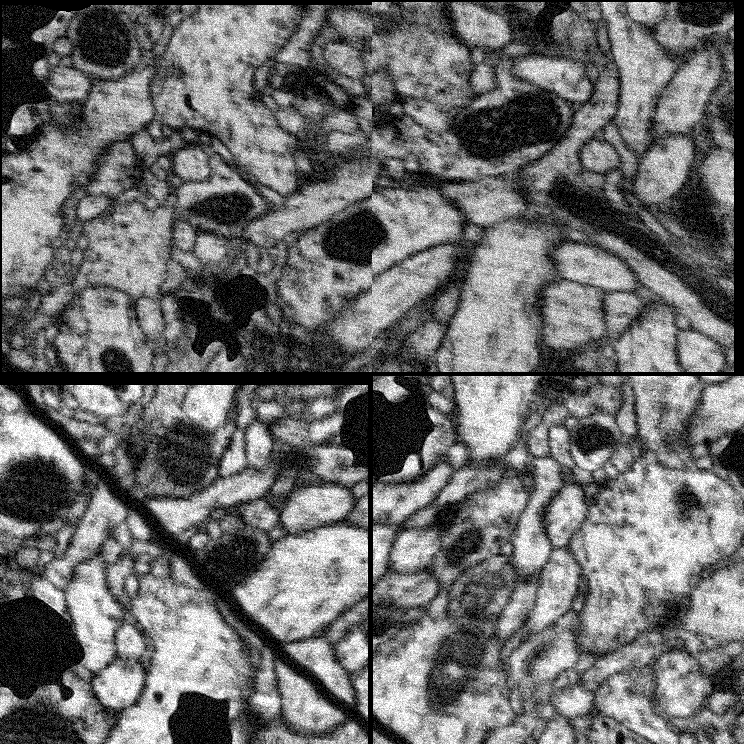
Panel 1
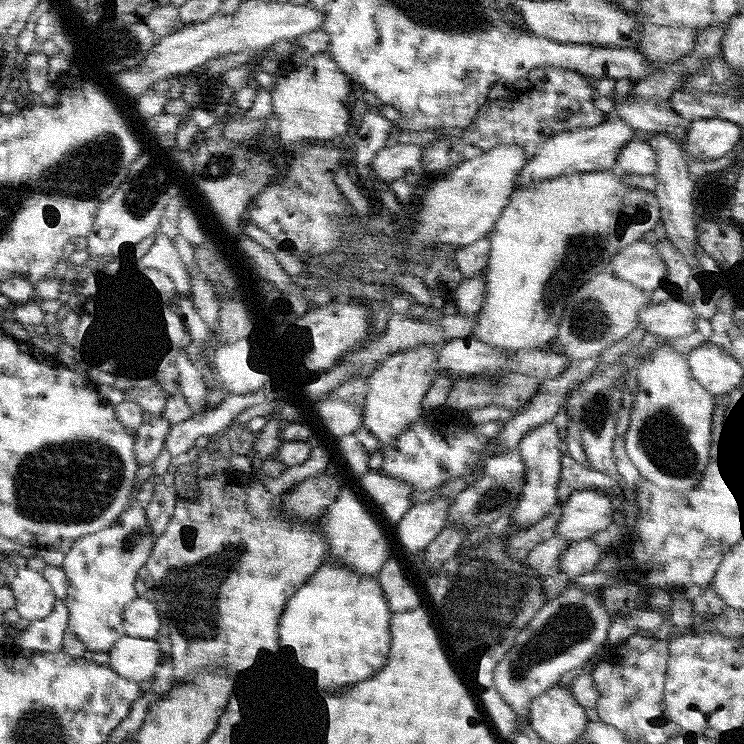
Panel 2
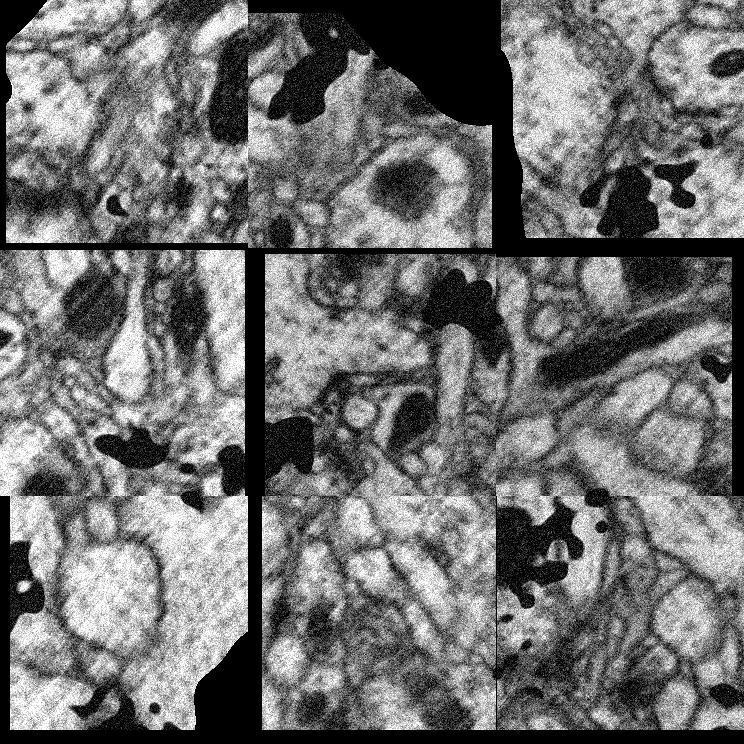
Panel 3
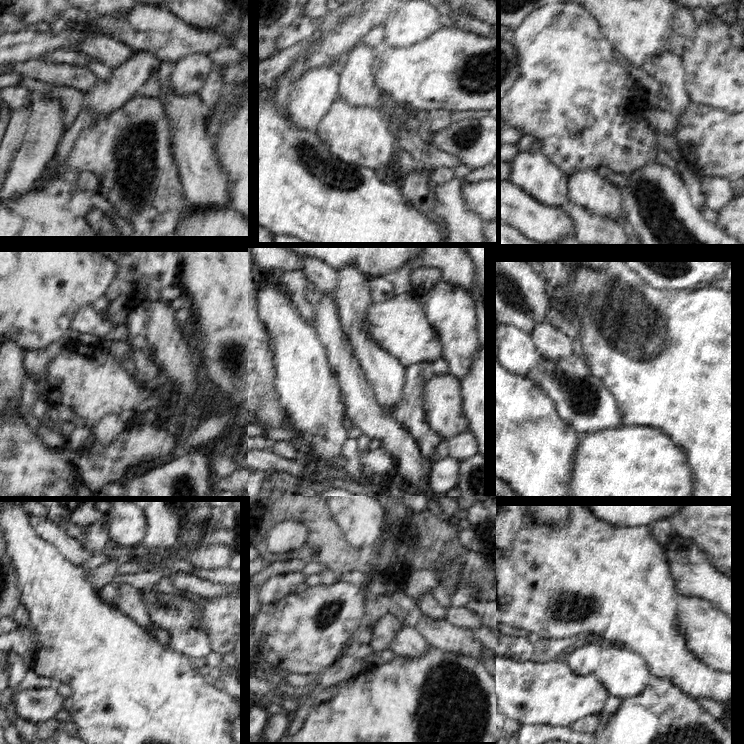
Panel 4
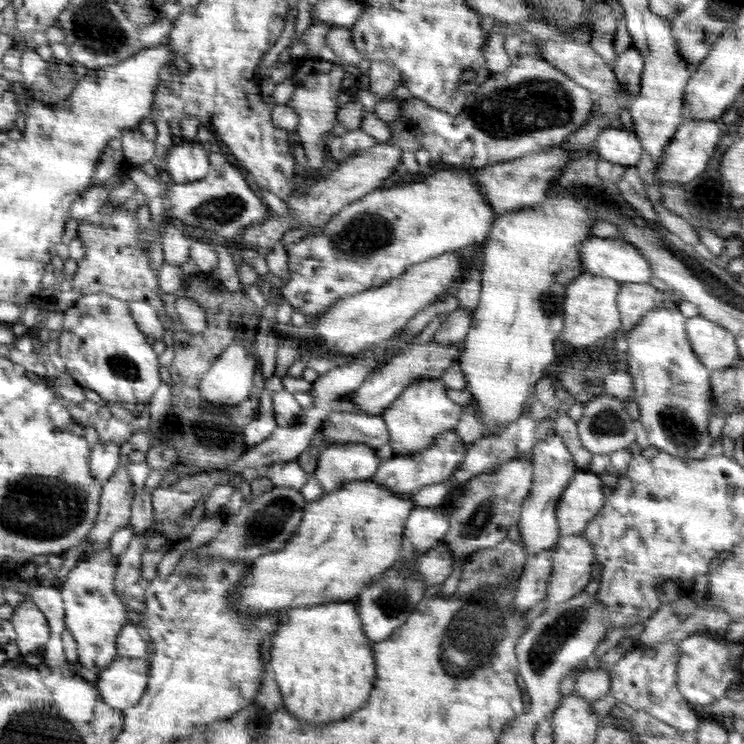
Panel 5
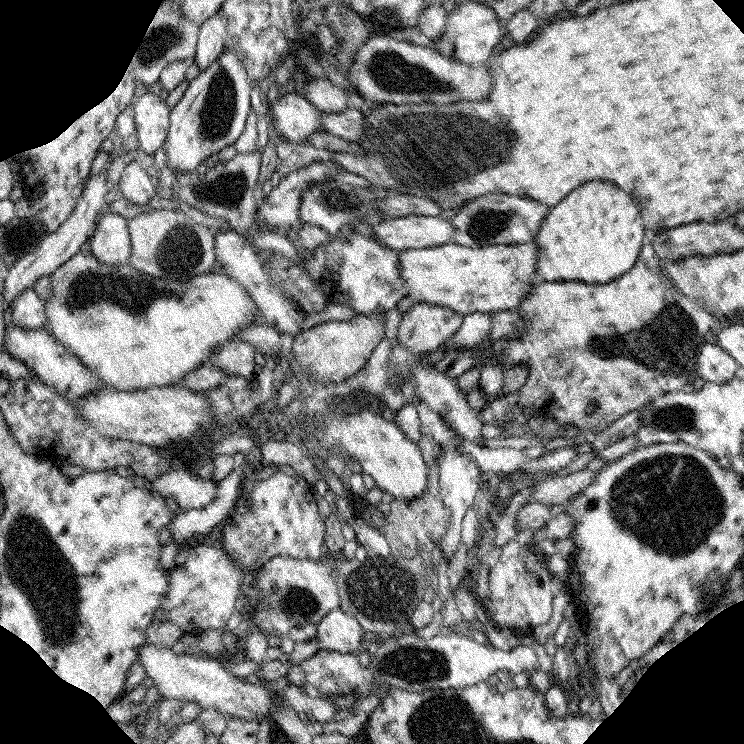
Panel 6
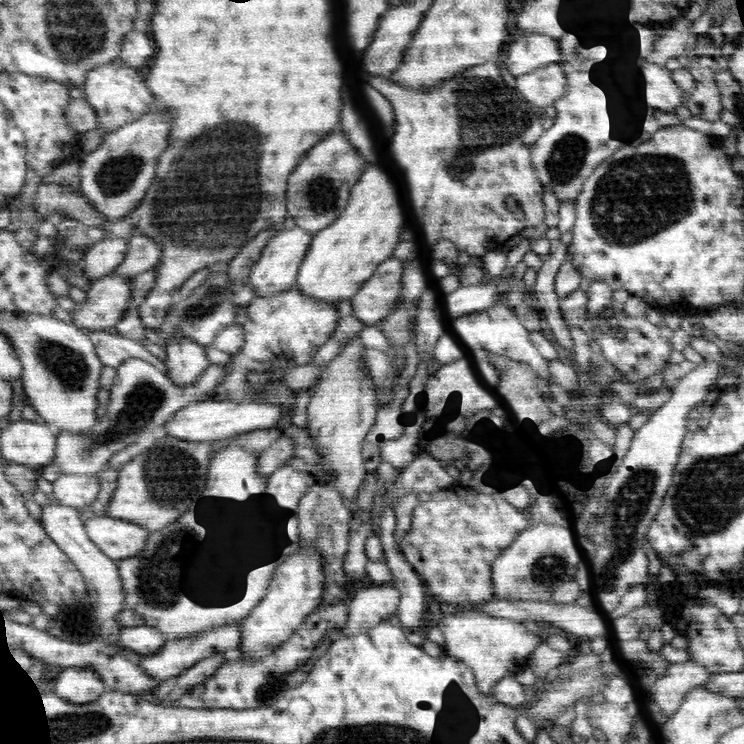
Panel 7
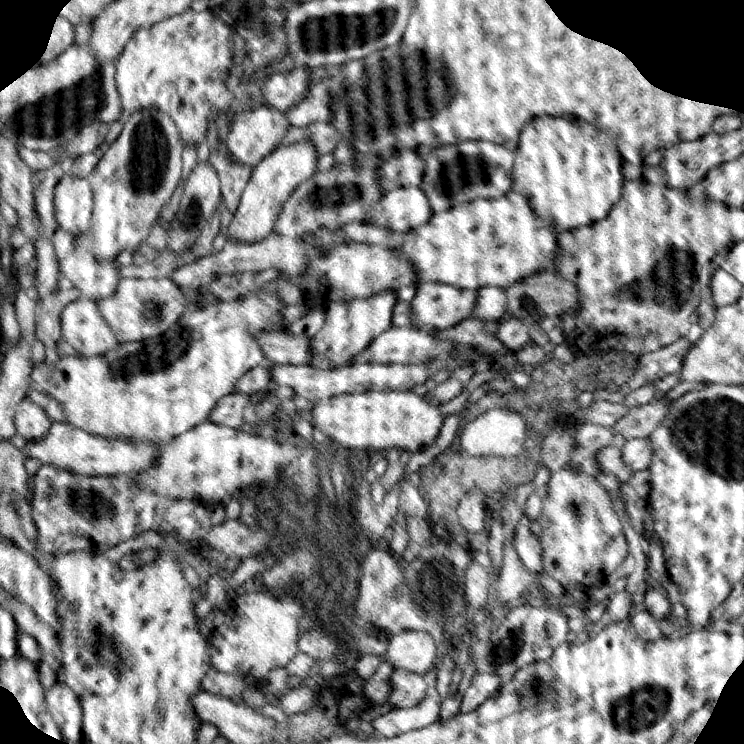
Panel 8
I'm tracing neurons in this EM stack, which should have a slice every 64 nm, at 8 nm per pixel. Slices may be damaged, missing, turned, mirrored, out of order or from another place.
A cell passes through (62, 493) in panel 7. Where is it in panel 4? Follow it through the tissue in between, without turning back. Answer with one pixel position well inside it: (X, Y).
(357, 84)

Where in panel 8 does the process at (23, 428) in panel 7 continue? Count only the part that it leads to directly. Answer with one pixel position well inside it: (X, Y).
(73, 206)

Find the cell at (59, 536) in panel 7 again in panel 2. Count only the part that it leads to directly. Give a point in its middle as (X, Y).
(674, 192)

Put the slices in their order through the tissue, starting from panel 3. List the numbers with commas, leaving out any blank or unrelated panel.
3, 1, 5, 4, 8, 2, 6, 7

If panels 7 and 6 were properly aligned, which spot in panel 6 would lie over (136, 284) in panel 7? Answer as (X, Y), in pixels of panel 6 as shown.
(309, 130)

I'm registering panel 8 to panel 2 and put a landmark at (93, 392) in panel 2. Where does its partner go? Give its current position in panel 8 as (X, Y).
(647, 497)

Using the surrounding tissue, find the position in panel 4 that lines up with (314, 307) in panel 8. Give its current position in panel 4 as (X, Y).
(401, 287)

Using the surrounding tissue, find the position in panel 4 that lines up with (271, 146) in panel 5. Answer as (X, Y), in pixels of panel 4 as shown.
(132, 439)

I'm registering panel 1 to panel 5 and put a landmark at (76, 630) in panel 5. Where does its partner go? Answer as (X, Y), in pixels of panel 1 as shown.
(77, 623)

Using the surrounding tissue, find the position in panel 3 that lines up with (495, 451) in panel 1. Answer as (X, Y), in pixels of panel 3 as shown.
(268, 539)

